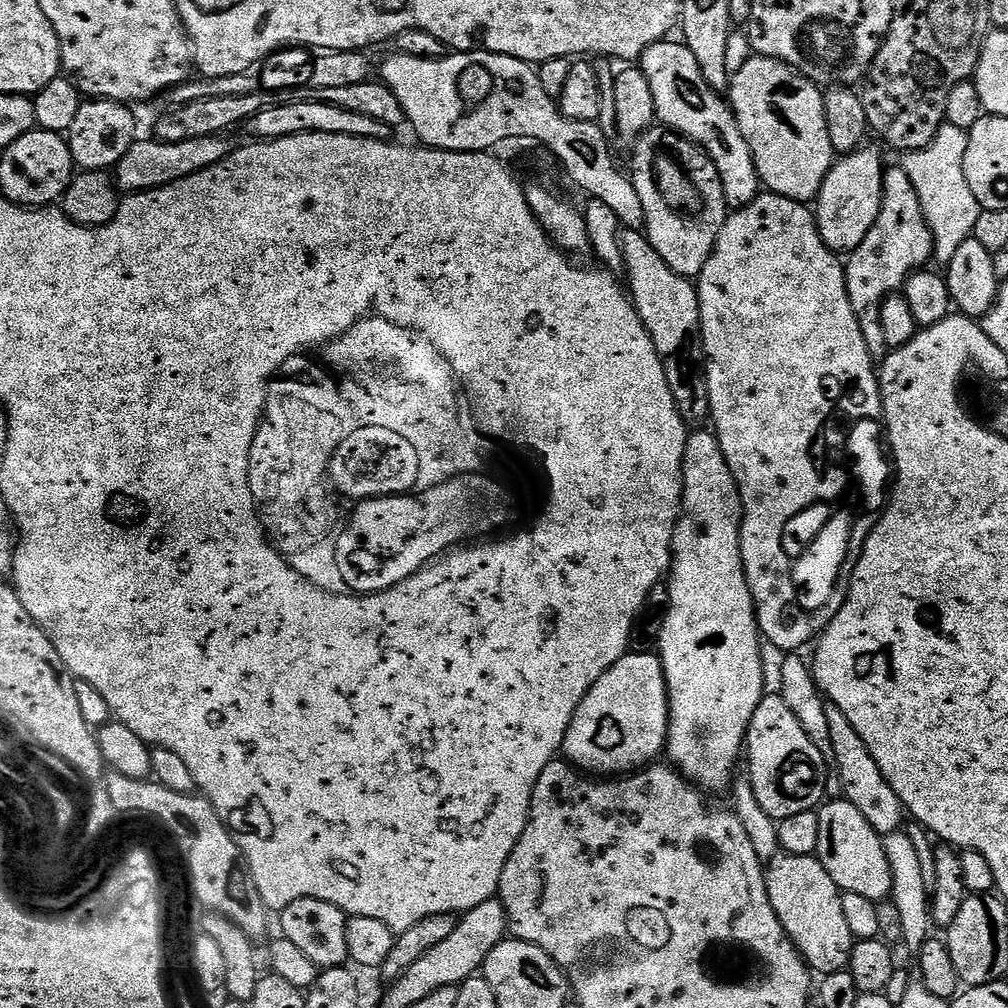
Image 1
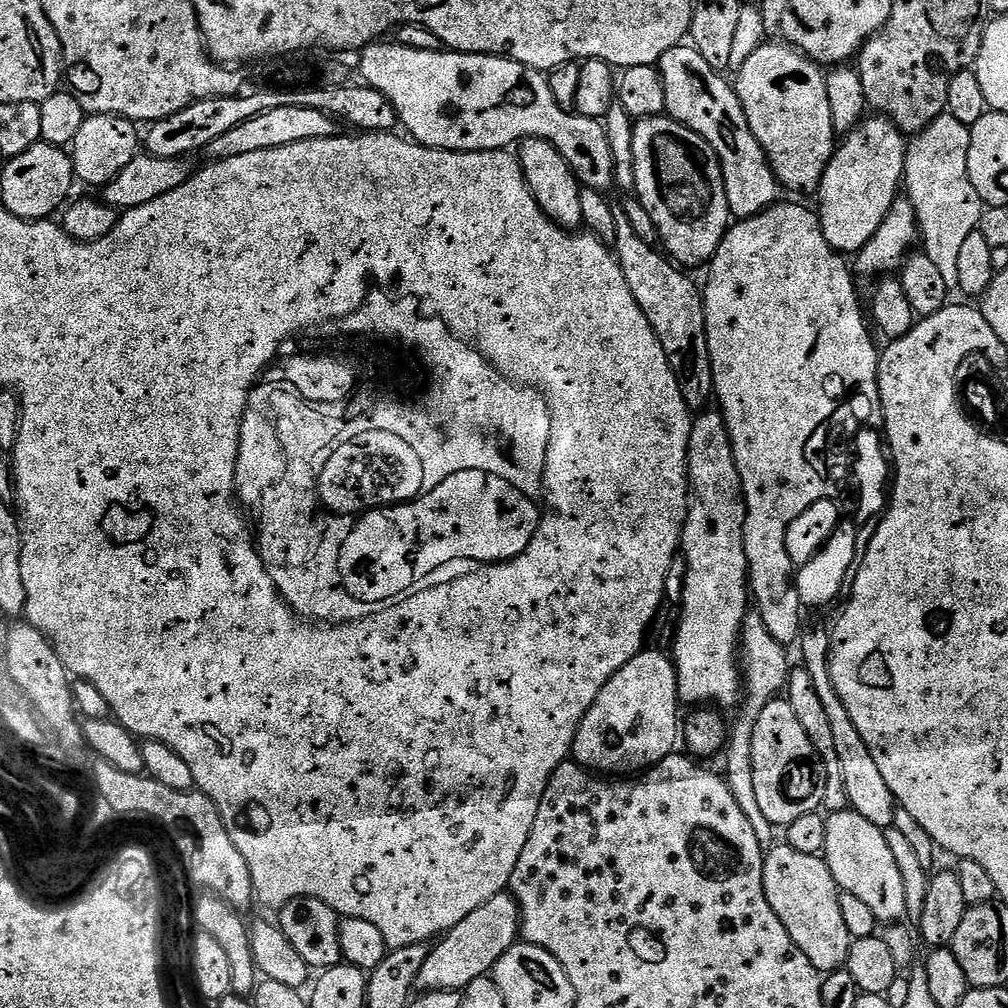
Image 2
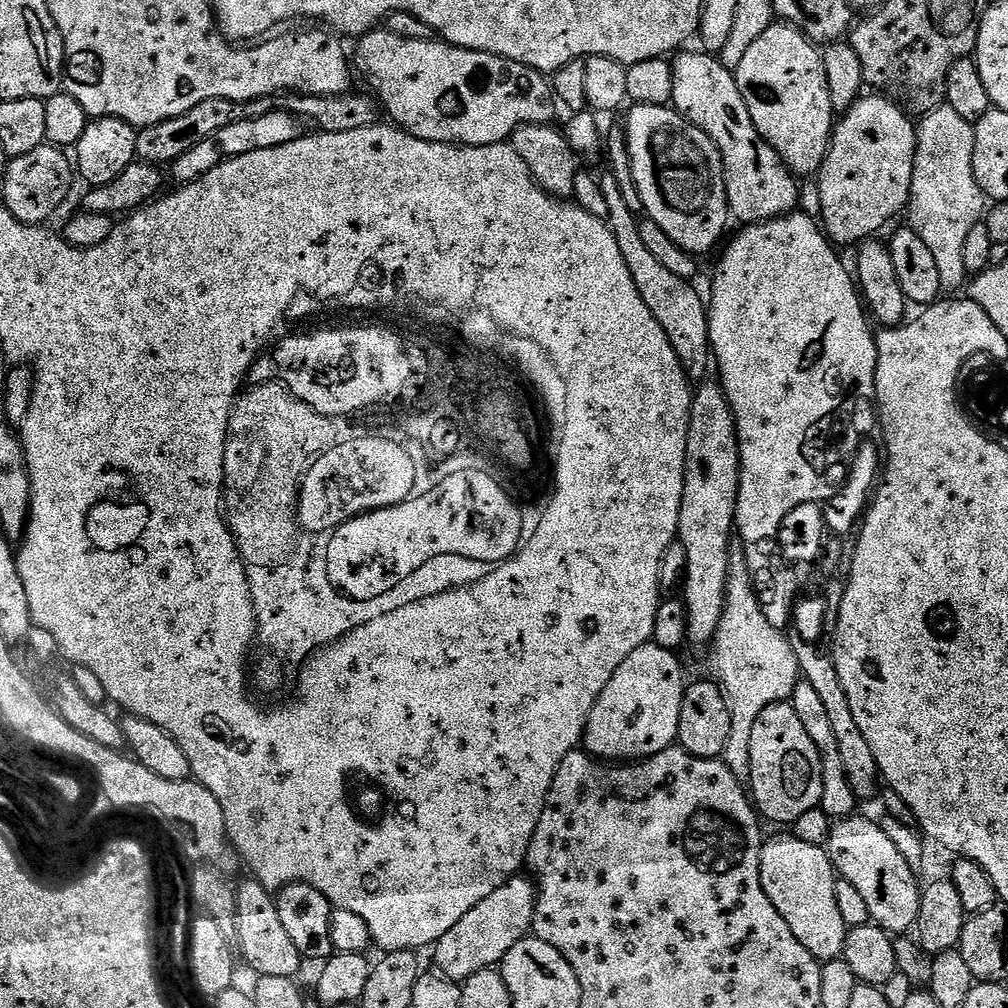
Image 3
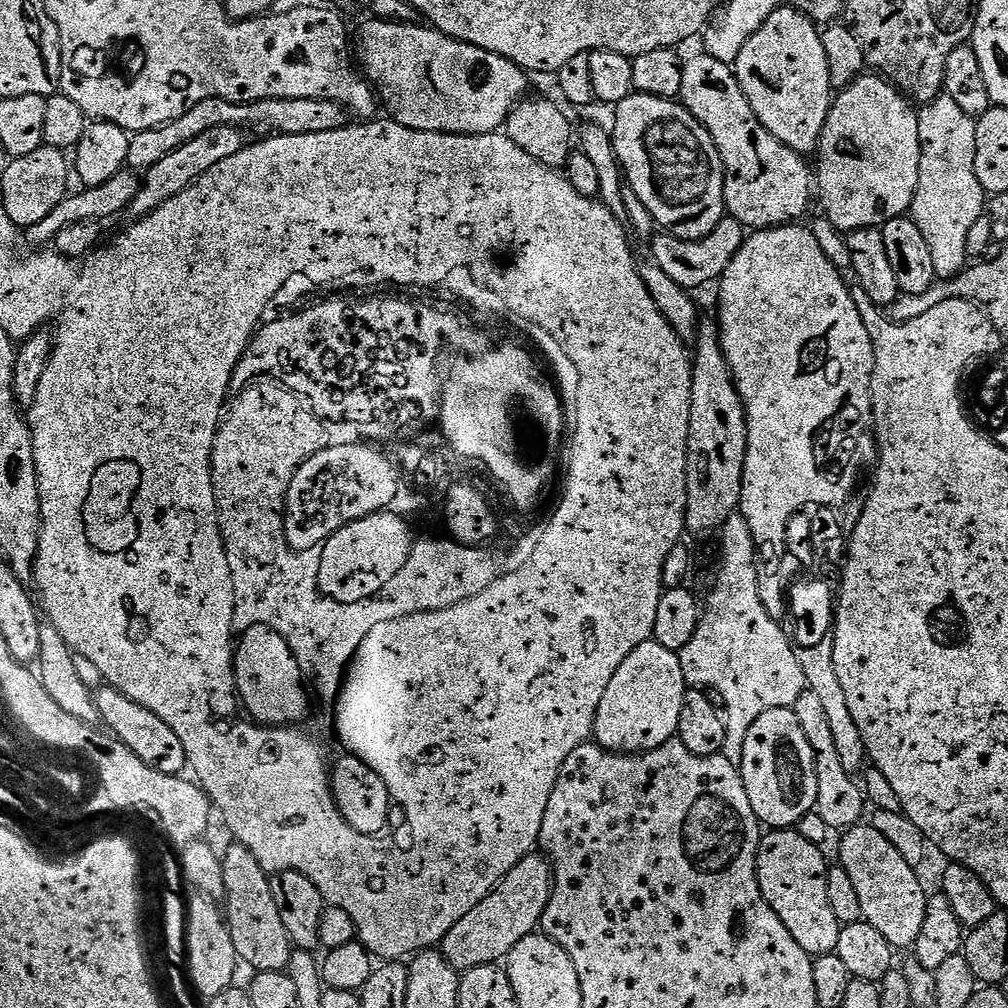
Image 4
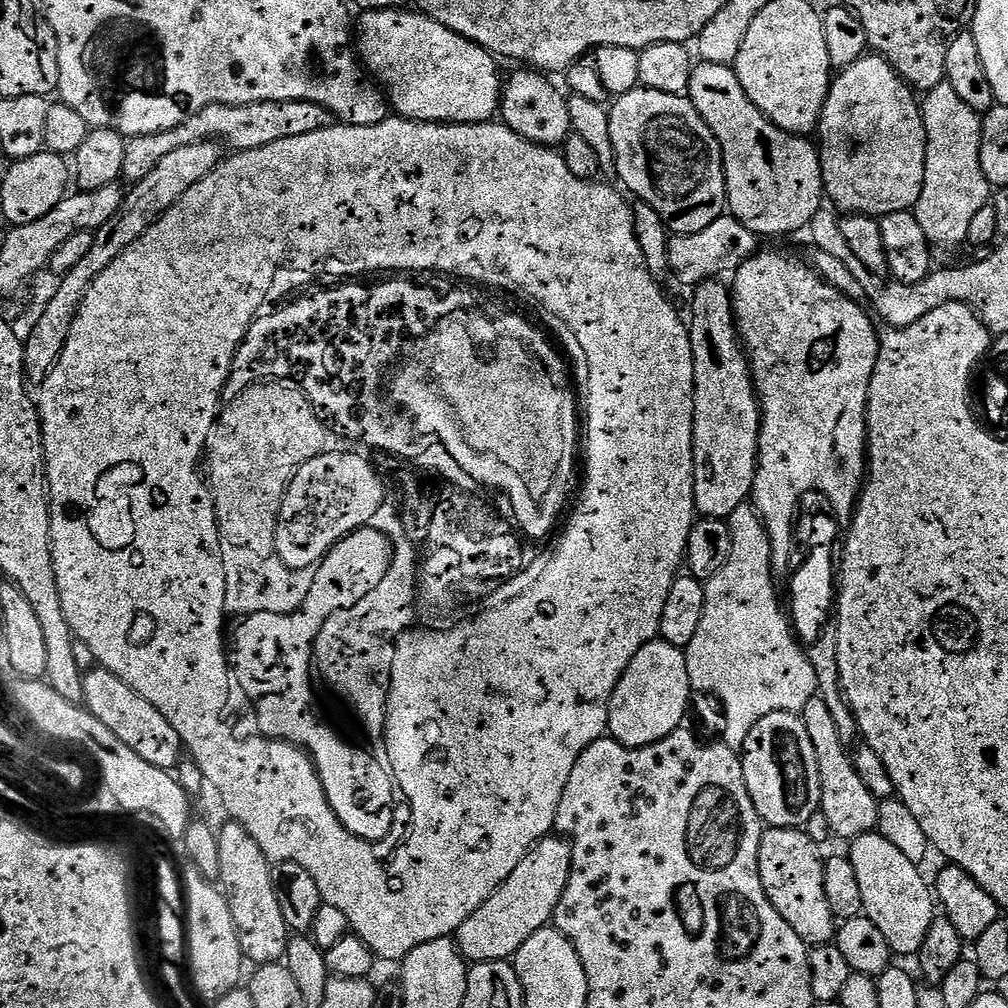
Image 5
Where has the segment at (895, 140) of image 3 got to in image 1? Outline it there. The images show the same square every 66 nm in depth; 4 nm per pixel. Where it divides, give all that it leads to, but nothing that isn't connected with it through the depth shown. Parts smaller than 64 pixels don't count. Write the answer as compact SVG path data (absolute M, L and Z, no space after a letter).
M861 146L854 152L841 155L828 171L820 195L814 201L816 228L822 242L837 254L851 254L864 241L866 234L870 234L880 213L886 163L878 149L868 147Z

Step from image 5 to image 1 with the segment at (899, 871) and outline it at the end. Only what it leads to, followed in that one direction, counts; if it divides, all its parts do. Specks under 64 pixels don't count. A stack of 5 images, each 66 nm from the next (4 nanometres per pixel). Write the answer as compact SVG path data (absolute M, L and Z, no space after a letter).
M843 798L830 800L819 809L818 846L815 855L822 862L826 874L834 878L841 893L854 892L862 894L862 898L887 901L892 895L892 871L881 833L875 832L870 822L862 818L862 814L850 801Z

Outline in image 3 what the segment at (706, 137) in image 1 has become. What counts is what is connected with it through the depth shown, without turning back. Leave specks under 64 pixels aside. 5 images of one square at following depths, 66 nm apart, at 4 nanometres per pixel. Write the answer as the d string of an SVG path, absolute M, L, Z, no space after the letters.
M684 50L675 57L672 64L674 74L674 90L671 107L688 117L688 121L698 126L716 144L724 163L724 185L728 210L733 217L741 221L741 225L758 224L762 220L772 220L775 216L786 216L797 207L800 200L800 188L797 177L784 165L784 160L762 138L760 131L750 118L750 110L746 110L746 102L738 90L738 82L733 69L727 68L715 55Z

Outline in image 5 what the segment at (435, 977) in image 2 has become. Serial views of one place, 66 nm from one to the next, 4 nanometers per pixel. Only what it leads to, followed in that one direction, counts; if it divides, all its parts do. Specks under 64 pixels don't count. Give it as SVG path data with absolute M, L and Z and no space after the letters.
M549 834L514 866L514 874L454 934L456 946L465 961L485 964L495 960L511 961L516 951L539 928L545 927L555 917L556 907L568 885L572 865L572 845L567 839Z

